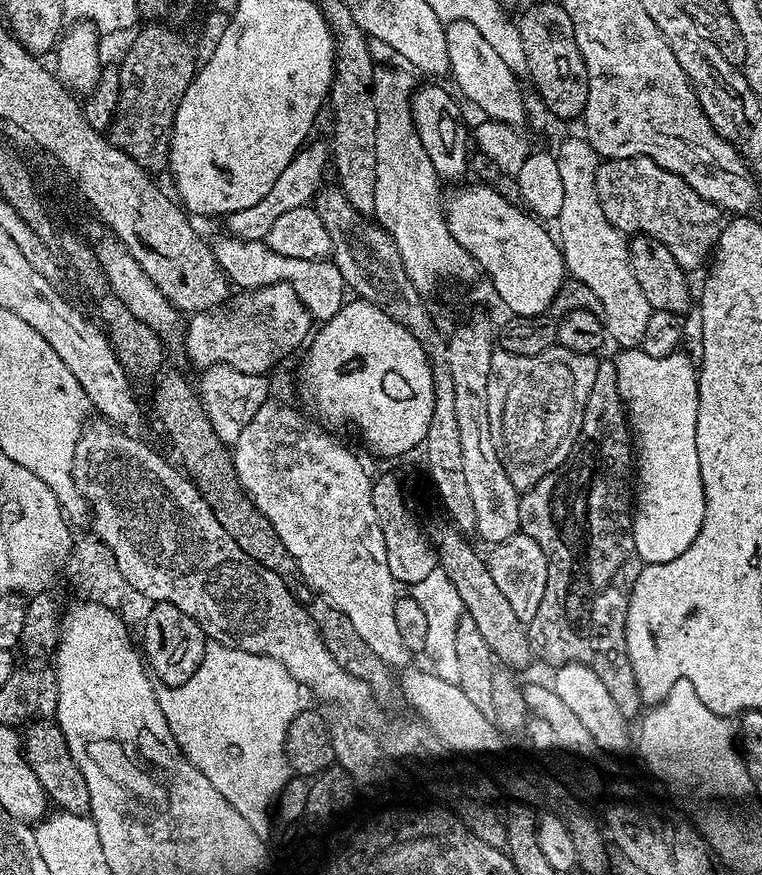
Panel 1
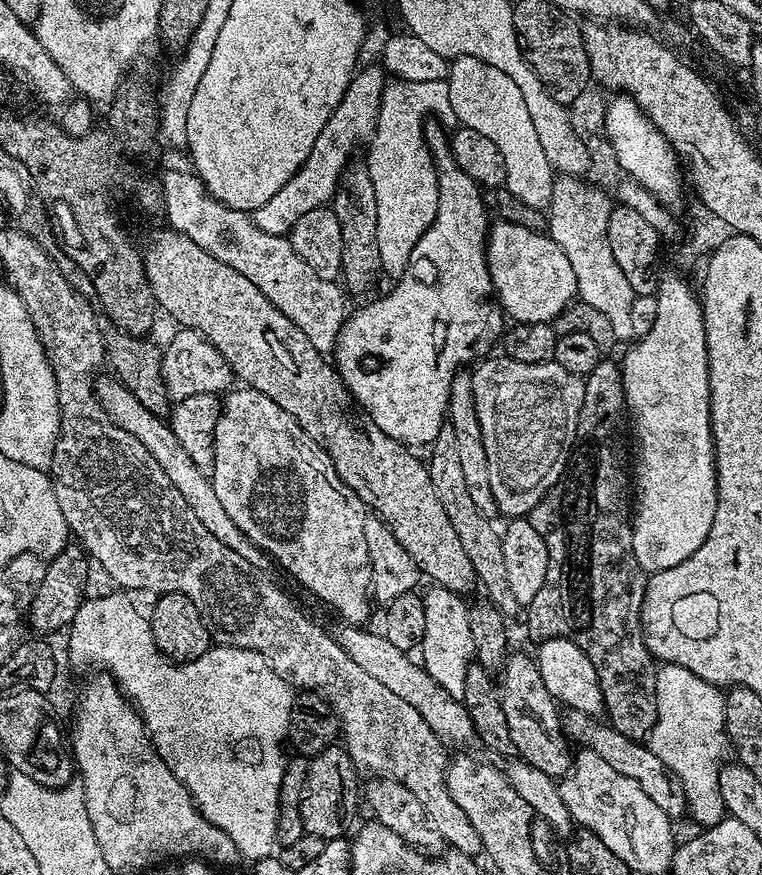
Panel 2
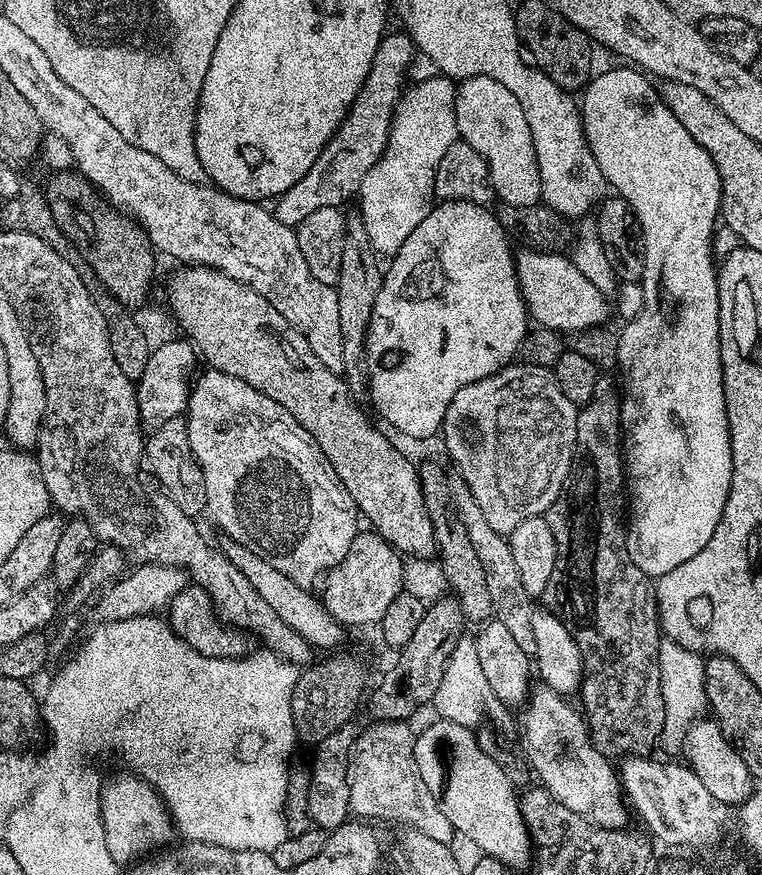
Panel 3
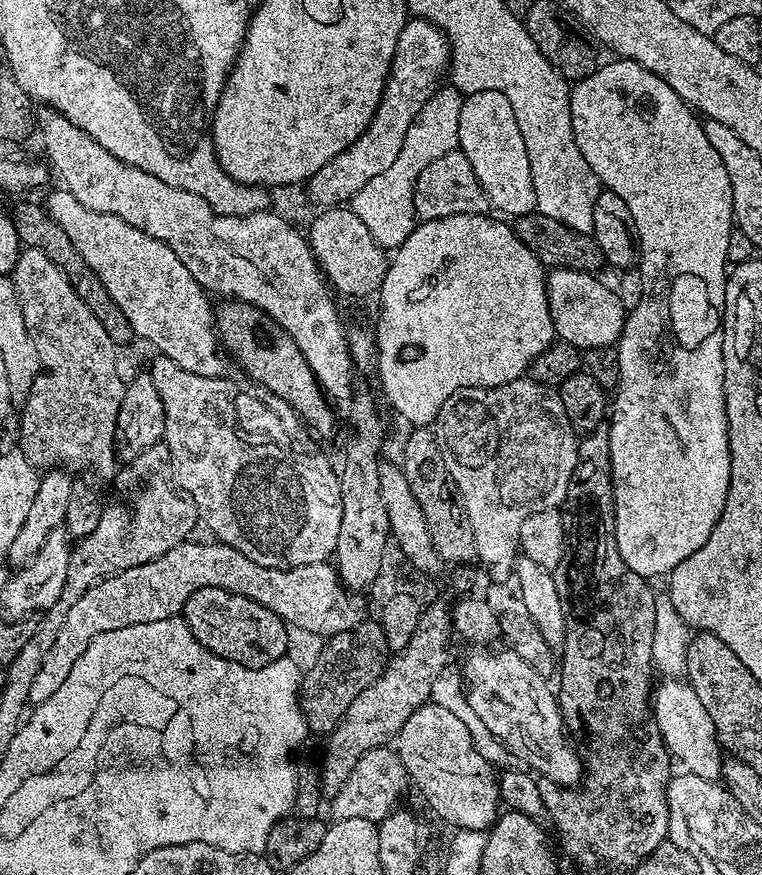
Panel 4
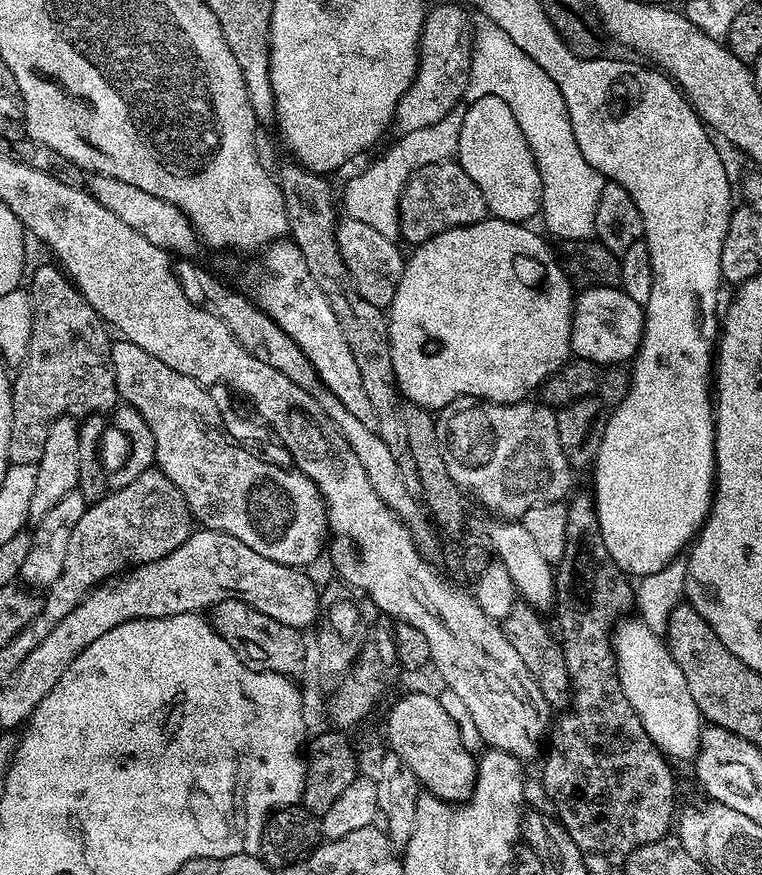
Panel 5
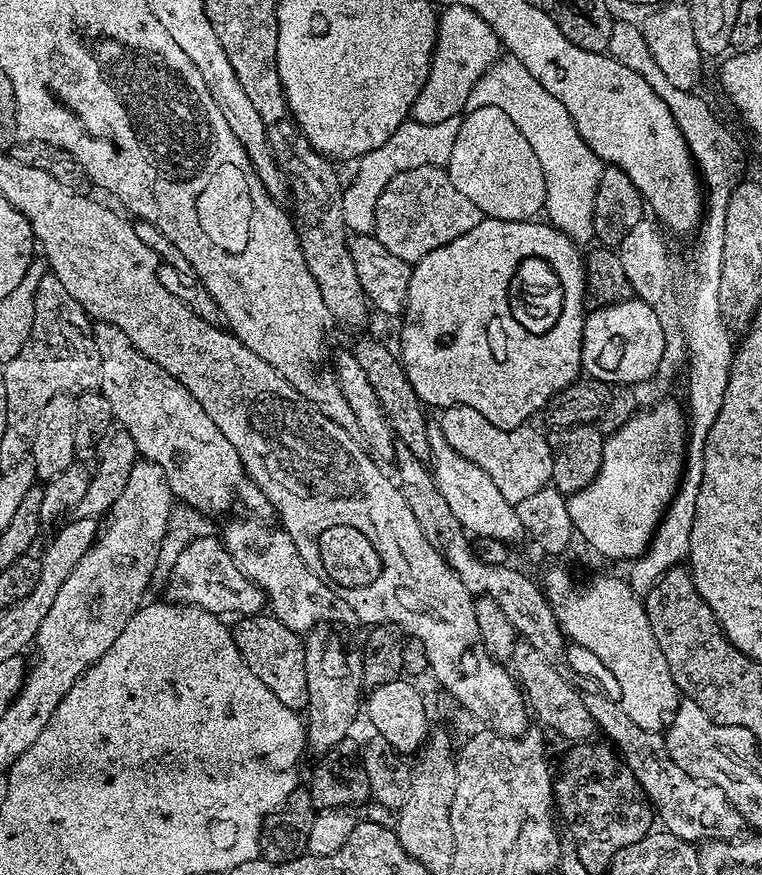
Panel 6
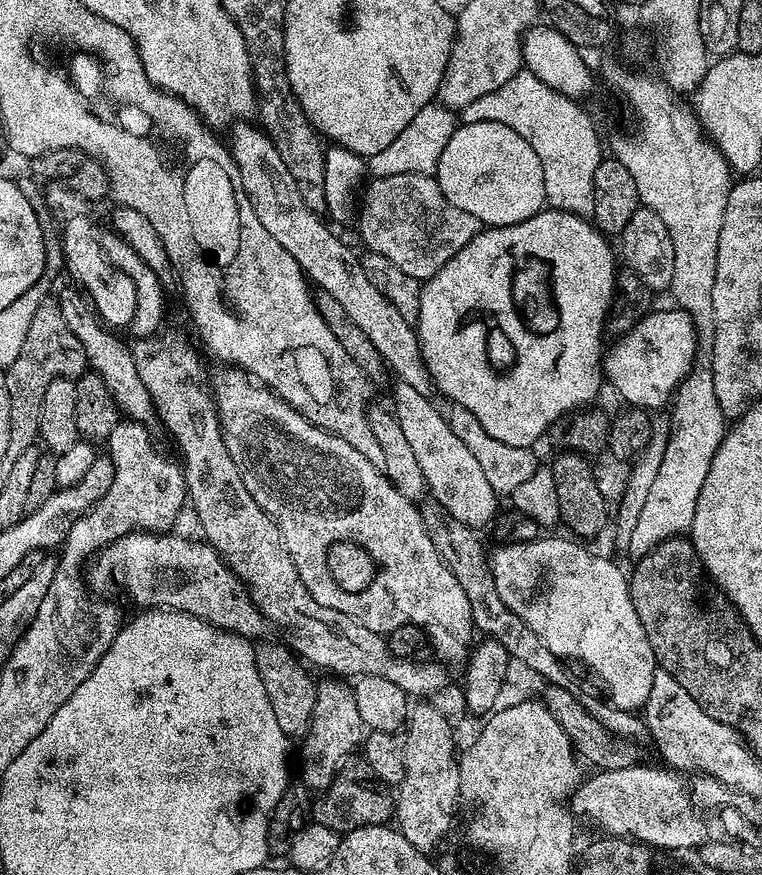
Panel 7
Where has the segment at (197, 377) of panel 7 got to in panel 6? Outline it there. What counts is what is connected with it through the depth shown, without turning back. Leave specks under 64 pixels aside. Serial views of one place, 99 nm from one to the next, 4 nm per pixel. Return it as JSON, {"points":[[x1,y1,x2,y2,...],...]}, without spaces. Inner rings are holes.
{"points":[[232,520,225,526,222,539,241,571,265,592,271,615,286,626,290,626,290,630,307,634,316,625,333,619,331,616,335,614,336,608,338,609,338,601,332,592,332,587,324,582,324,577,302,558,298,546,294,546,290,534,285,532,283,527,275,527,271,528,270,525,263,524,260,520]]}

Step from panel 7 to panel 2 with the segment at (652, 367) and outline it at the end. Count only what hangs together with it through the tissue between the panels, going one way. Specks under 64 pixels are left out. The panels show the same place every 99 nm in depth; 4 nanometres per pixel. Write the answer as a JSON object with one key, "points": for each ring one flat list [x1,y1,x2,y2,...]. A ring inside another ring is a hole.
{"points":[[496,220,488,228,486,251,492,291,501,309,515,323,549,323,577,299,573,267,558,242,543,231]]}

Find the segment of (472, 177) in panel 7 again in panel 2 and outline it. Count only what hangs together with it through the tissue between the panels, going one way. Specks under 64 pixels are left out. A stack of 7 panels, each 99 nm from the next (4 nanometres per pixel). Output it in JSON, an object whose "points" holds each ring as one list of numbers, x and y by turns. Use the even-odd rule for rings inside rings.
{"points":[[473,56,455,57,447,69,446,81,449,86,450,105,453,107,457,121,463,127,478,130,478,134,490,138,490,142,494,142,494,146,502,154,503,187,508,188,510,194,514,194,514,198,518,198,526,206,547,209,551,202,554,169,546,158,546,150,542,150,542,142,538,142,538,130,534,130,534,122,530,118,526,101,522,98,522,90,518,90,518,85,509,76,502,74,502,70,494,70,494,66]]}

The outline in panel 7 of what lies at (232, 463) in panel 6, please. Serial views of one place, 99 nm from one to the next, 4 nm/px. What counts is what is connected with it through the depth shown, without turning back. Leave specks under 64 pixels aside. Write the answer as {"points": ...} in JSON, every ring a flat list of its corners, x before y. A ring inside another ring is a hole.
{"points":[[76,288,75,290,62,289,60,296,58,295,58,303,62,310,62,318,66,318,66,326,70,330,74,330,74,338,78,338,78,342,82,342,82,346,86,350,88,368,97,372,106,382,106,386,110,386,110,394,114,394,116,404,125,417,148,422,148,419,154,416,153,400,147,386,138,376,131,347,127,343,124,345,115,336,117,333,111,327,101,323,96,312,90,307,89,301]]}

